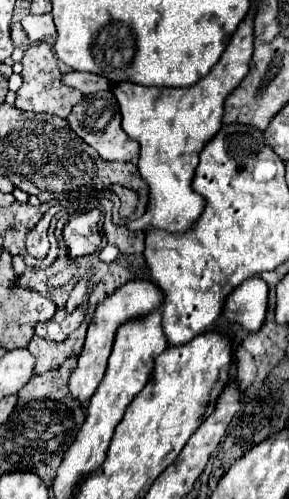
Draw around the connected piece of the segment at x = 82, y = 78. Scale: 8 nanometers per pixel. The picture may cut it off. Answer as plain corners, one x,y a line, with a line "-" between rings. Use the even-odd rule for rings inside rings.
69,72
63,76
63,82
71,88
77,88
83,94
93,94
93,92
111,88
111,82
107,78
91,74
91,72

